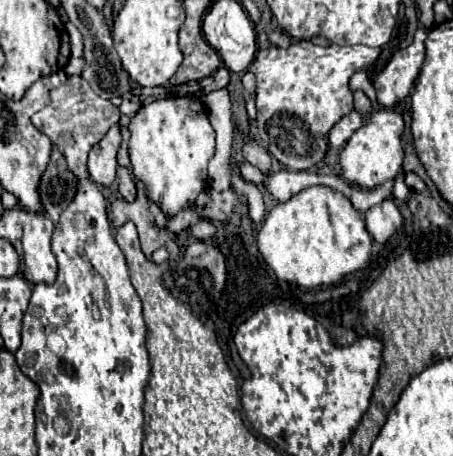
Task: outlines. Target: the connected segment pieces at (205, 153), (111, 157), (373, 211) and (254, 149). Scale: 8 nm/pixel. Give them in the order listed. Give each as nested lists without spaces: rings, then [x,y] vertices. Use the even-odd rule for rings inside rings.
[[[166,97],[148,105],[142,105],[140,111],[130,121],[130,161],[134,175],[146,185],[148,197],[164,211],[166,219],[174,217],[178,211],[196,203],[196,197],[208,187],[208,161],[214,155],[214,129],[208,121],[202,101],[196,97]]]
[[[116,123],[88,153],[88,173],[96,183],[110,185],[116,179],[118,147],[120,147],[120,125]]]
[[[386,199],[366,211],[366,227],[378,243],[388,241],[402,227],[402,223],[404,217],[392,199]]]
[[[256,141],[246,143],[242,153],[244,153],[244,159],[248,163],[252,163],[254,167],[258,167],[262,173],[268,173],[270,171],[270,153],[264,147],[260,147]]]

